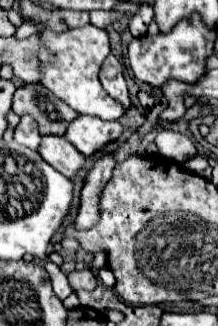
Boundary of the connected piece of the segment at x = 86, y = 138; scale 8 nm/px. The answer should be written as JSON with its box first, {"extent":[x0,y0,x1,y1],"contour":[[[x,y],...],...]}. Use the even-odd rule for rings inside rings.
{"extent":[65,115,123,157],"contour":[[[79,115],[79,119],[75,119],[75,123],[71,123],[71,127],[67,129],[65,139],[71,141],[79,153],[91,157],[95,151],[117,141],[121,133],[123,127],[119,121],[107,123],[89,115]]]}

